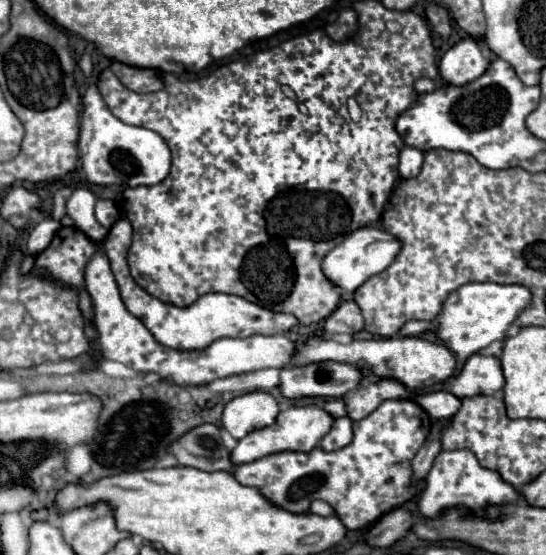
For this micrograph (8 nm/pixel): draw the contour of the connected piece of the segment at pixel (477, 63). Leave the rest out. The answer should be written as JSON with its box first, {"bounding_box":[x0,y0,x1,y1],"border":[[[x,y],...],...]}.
{"bounding_box":[439,37,489,85],"border":[[[471,37],[453,45],[439,61],[441,77],[451,85],[465,85],[485,73],[489,61],[483,57],[479,43]]]}

